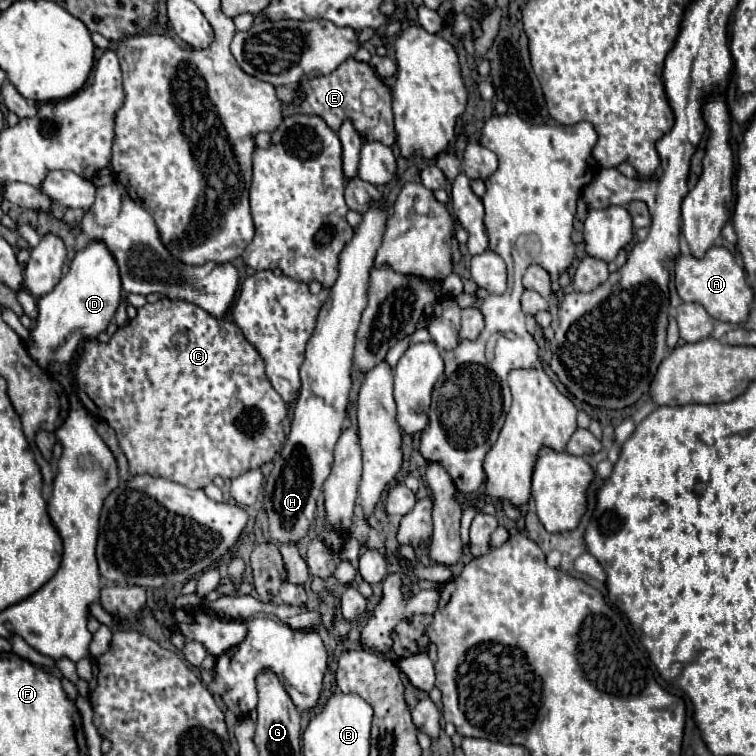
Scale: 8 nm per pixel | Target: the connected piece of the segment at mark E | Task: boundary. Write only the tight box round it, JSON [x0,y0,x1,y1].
[277,60,395,146]

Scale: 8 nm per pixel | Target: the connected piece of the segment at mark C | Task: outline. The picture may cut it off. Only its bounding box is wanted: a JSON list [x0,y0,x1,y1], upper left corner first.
[73,298,287,488]

